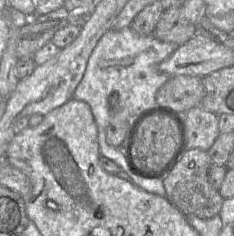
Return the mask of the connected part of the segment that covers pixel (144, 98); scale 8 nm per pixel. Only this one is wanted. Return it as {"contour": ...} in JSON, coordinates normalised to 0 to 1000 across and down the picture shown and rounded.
{"contour":[[[556,114],[513,127],[462,127],[419,174],[376,254],[359,322],[325,369],[312,415],[368,432],[393,470],[419,547],[423,640],[470,661],[496,695],[547,742],[568,708],[538,636],[530,648],[504,623],[474,619],[453,593],[453,538],[466,525],[466,415],[496,394],[509,445],[538,453],[564,500],[611,479],[628,458],[671,445],[671,386],[731,331],[688,305],[675,275],[714,250],[761,199],[748,182],[692,178],[654,144],[607,153]]]}

